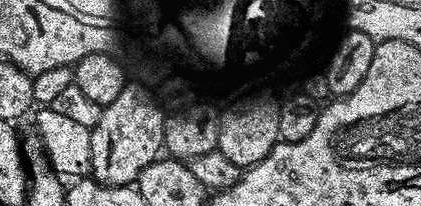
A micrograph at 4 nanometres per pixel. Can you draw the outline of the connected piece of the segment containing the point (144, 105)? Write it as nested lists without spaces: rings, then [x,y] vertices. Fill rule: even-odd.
[[[127,86],[115,102],[102,107],[99,122],[91,130],[92,179],[112,188],[132,185],[141,177],[141,171],[162,155],[167,116],[162,105],[153,100],[143,89]]]

